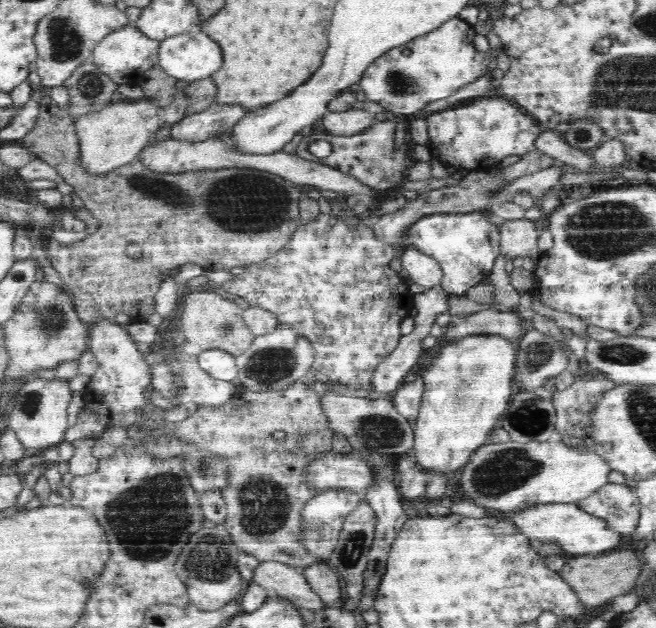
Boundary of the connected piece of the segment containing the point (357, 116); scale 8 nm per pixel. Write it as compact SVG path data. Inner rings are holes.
M361 108L346 110L343 112L327 112L322 117L322 124L329 133L338 135L353 135L369 129L376 123L371 113Z

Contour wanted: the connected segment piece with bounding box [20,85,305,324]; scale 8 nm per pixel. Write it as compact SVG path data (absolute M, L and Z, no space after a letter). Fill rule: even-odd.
M43 86L47 93L42 100L40 100L39 108L40 113L38 118L36 118L36 126L30 130L24 138L20 140L20 143L24 145L28 150L32 152L34 156L40 158L47 162L48 165L52 166L58 171L58 174L62 177L62 180L66 184L72 186L75 194L82 199L86 210L90 210L95 218L98 219L100 223L99 228L96 232L88 235L83 240L73 242L72 244L60 244L56 239L51 239L48 244L48 249L45 250L49 260L51 261L51 266L54 267L59 273L61 280L67 285L69 290L74 296L74 307L76 308L76 313L78 314L78 319L80 321L92 324L98 322L98 320L110 320L114 322L114 318L118 312L124 312L131 319L130 323L138 323L146 321L154 312L154 298L156 293L159 291L160 285L163 280L166 280L170 276L170 270L174 268L179 268L183 264L198 264L207 270L230 270L230 268L245 267L248 264L256 264L274 256L279 250L282 250L290 236L299 226L300 214L298 214L298 208L300 203L300 197L304 195L305 189L300 188L298 185L286 182L287 179L278 176L277 174L272 174L270 172L252 169L252 168L222 168L218 170L198 170L198 171L188 171L178 174L170 173L158 173L150 170L148 167L142 164L142 161L134 160L129 164L120 166L117 169L111 170L106 174L94 175L82 165L80 165L80 147L78 147L78 135L76 134L75 119L70 116L70 114L64 112L60 109L56 102L50 97L50 88ZM130 244L138 244L142 254L138 258L132 258L126 253L126 248Z

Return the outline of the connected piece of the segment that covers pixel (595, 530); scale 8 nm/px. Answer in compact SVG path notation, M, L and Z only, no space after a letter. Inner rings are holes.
M550 503L528 505L515 513L492 513L499 518L506 519L515 524L522 534L528 538L536 538L542 542L553 542L561 546L567 557L577 555L599 555L606 550L616 550L620 544L624 544L622 534L612 530L606 521L596 518L582 510L577 503Z

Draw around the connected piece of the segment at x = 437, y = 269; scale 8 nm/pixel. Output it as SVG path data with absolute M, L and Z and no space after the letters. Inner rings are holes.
M407 245L407 249L401 256L401 264L408 272L409 278L425 289L441 284L443 270L440 263L421 250Z

